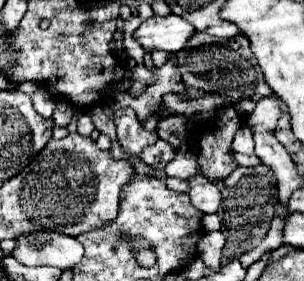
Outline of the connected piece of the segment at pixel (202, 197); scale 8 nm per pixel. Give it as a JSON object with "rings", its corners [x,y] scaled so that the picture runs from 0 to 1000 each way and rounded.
{"rings":[[[641,623],[622,637],[622,687],[615,694],[628,708],[628,730],[641,744],[655,744],[661,758],[714,758],[714,744],[727,730],[720,665],[668,623]]]}

